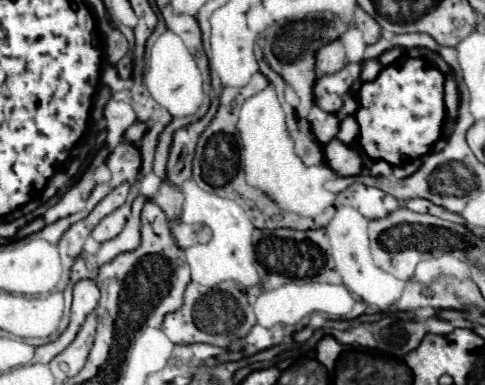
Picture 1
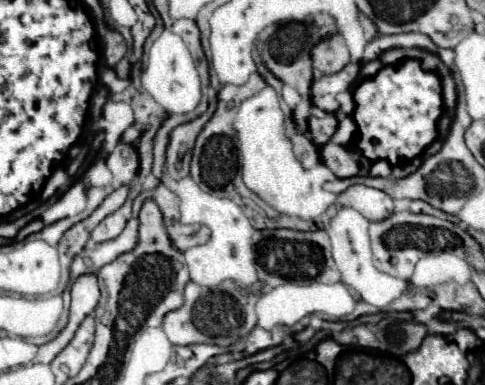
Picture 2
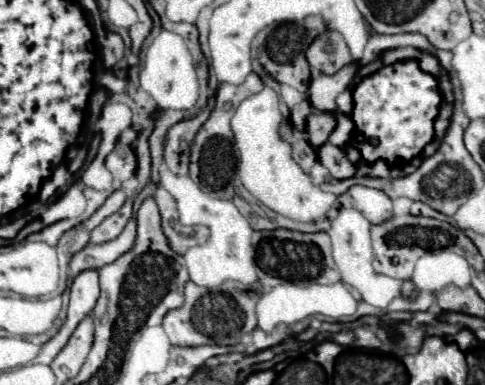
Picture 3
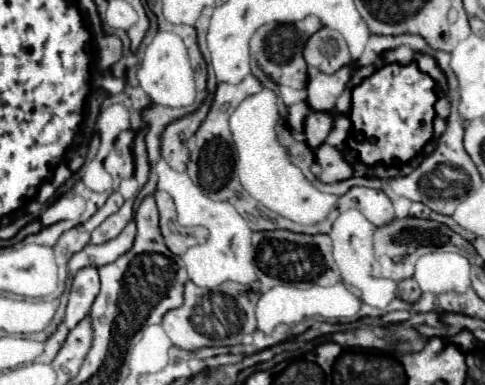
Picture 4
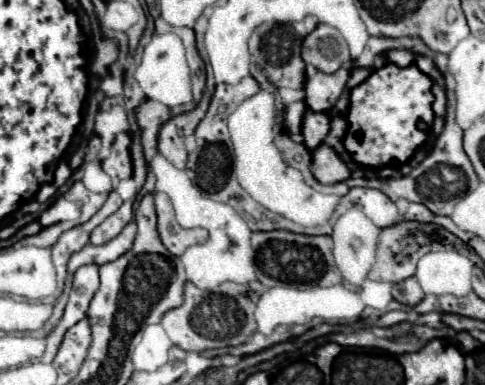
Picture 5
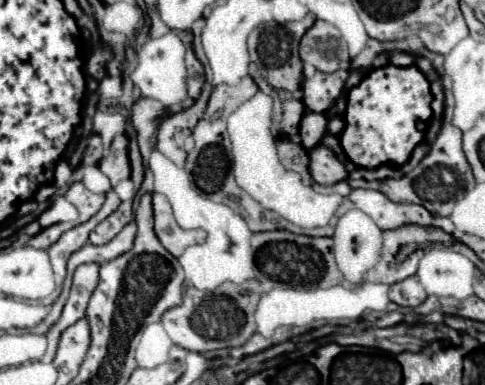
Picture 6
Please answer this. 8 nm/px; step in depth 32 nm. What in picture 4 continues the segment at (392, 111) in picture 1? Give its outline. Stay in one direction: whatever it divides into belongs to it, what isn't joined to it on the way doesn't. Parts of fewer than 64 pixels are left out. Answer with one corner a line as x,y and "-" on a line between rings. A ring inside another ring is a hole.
416,62
386,64
372,76
364,78
352,90
352,130
348,146
358,150
360,160
368,166
378,162
400,166
412,160
432,138
432,120
436,116
434,104
438,100
434,88
436,82
424,74

